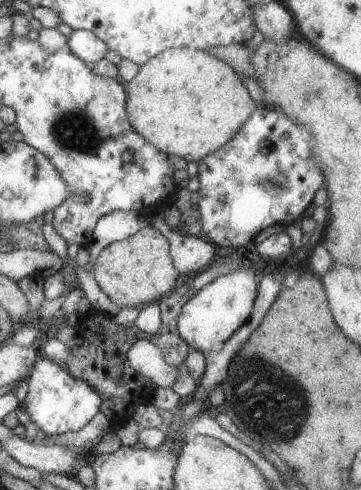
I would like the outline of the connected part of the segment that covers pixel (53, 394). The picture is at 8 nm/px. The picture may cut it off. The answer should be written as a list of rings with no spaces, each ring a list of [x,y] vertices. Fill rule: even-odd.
[[[39,358],[25,381],[28,381],[28,392],[24,398],[23,409],[30,416],[30,420],[38,426],[40,437],[80,430],[100,412],[100,394],[88,382],[70,376],[63,364],[52,359]]]

